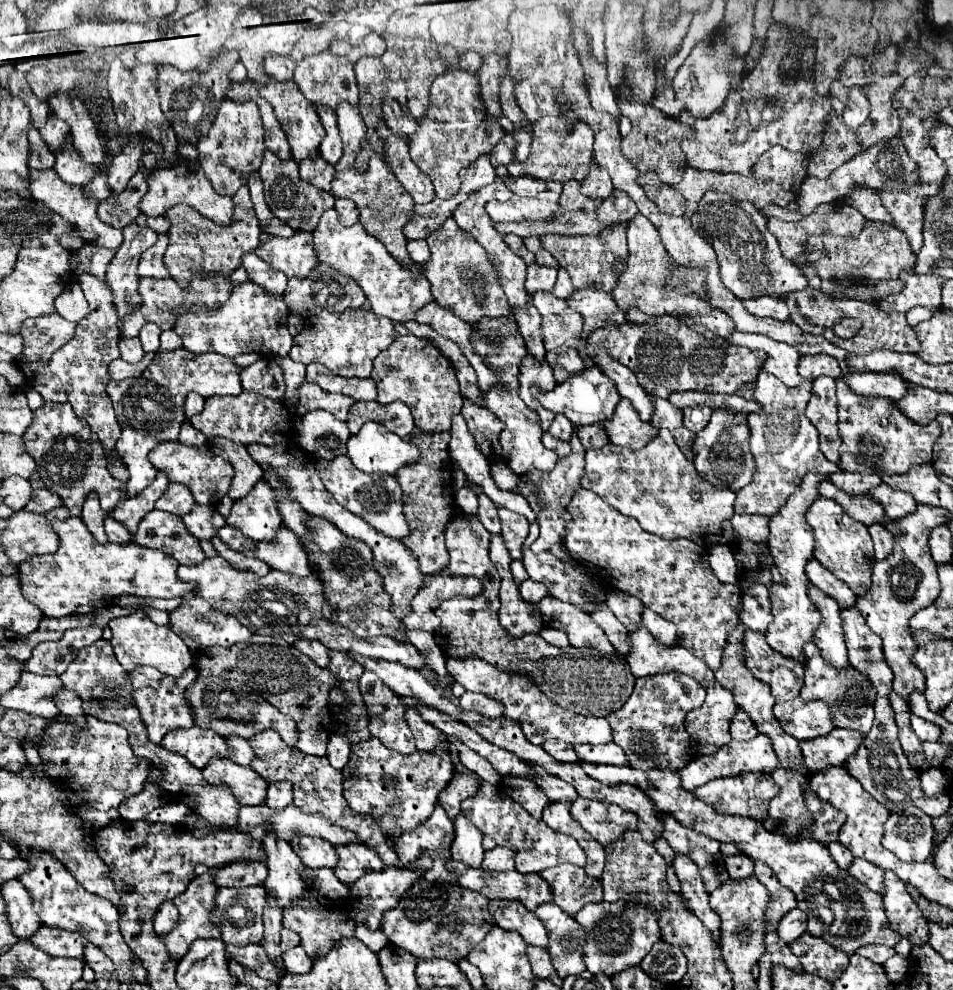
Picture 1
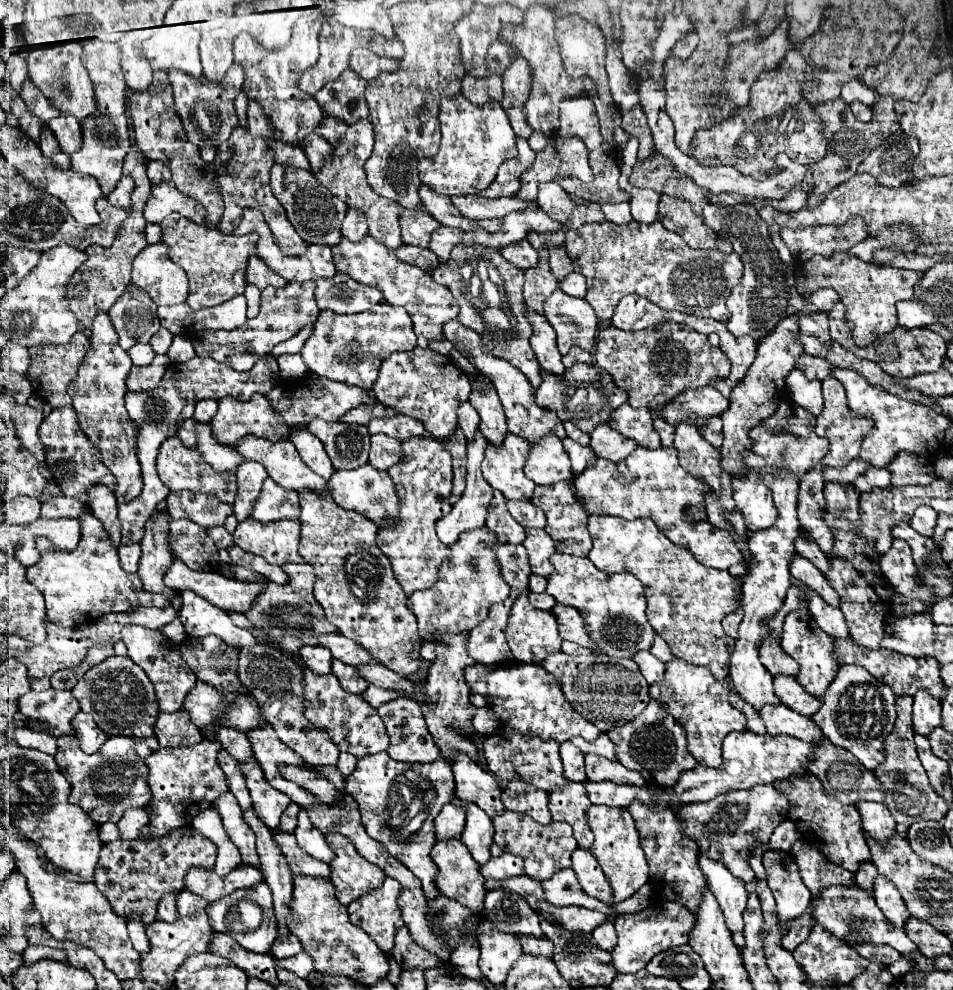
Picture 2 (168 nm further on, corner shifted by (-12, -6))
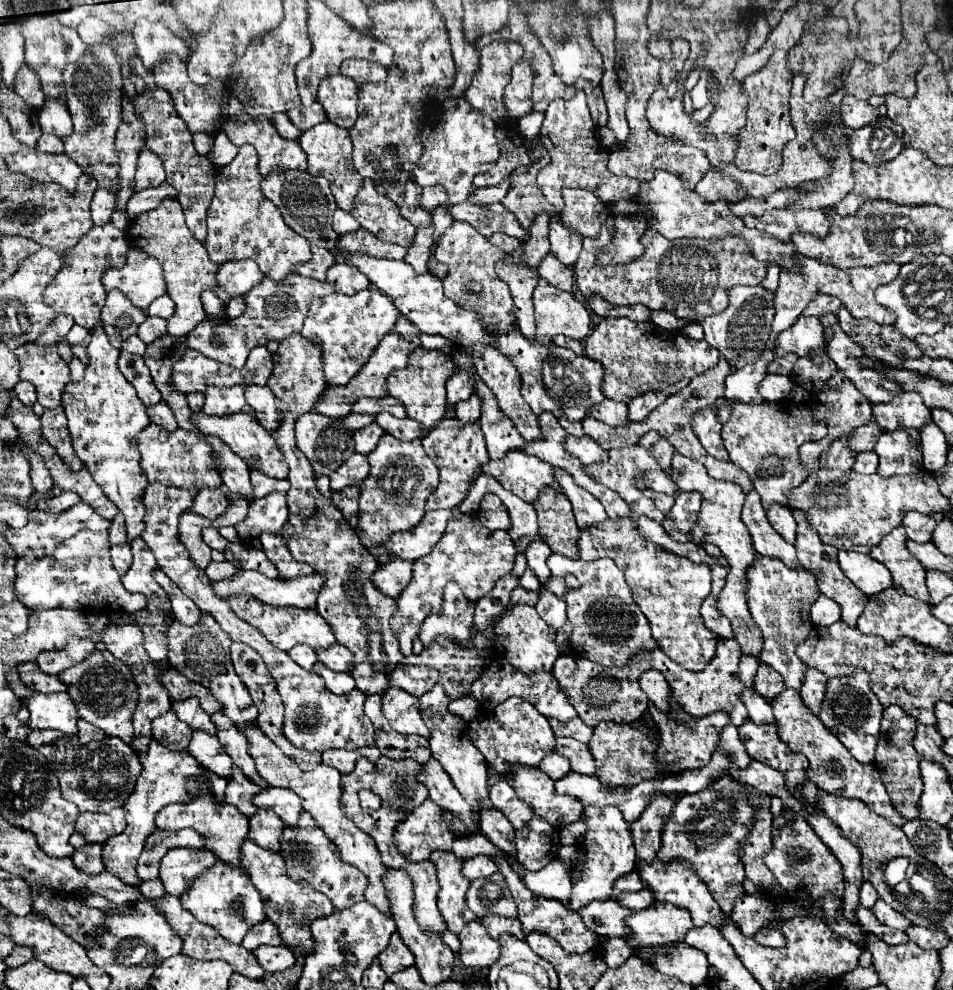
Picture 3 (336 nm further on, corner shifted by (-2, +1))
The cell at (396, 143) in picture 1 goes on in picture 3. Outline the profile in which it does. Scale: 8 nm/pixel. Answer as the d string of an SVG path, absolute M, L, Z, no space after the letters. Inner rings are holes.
M458 203L450 207L450 213L456 221L466 221L478 229L484 237L490 237L494 233L506 233L510 237L516 237L520 241L526 241L530 237L528 229L524 229L514 213L510 213L502 203L492 203L488 207L470 205L470 203Z

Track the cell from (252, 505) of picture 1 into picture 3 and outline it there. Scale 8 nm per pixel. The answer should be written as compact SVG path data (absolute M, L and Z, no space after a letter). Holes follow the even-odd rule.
M256 469L250 471L250 479L252 479L252 487L254 487L254 497L264 497L272 491L280 491L286 493L290 489L290 481L288 479L272 479Z

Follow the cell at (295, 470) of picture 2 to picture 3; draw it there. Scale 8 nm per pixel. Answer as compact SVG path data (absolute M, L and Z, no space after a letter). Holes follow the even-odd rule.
M198 411L192 415L192 421L202 433L222 439L234 453L238 453L248 463L250 469L258 469L274 479L284 479L288 475L288 465L286 465L274 437L272 437L272 433L262 429L262 425L258 425L258 421L254 421L252 415L238 413L234 417L214 417L214 415L206 415L206 413Z

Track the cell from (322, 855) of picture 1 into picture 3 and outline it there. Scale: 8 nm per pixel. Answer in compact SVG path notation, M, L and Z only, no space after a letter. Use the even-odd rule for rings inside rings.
M264 789L254 797L254 805L274 811L286 825L296 825L298 813L302 811L298 795L290 789Z

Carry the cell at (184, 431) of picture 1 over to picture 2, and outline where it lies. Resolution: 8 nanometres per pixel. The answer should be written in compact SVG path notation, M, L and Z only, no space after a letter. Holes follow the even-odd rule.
M190 418L190 420L184 420L184 424L180 426L180 432L178 432L178 438L182 440L182 444L184 446L188 446L188 448L196 448L196 420L194 418Z

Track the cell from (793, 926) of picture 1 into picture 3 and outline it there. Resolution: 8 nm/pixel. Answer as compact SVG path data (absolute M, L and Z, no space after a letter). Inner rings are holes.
M762 927L752 939L758 945L762 945L762 947L782 947L784 945L782 931L778 931L778 929L766 929L766 927Z

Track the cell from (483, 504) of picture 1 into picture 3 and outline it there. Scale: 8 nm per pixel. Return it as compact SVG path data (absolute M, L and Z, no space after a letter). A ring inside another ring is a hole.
M492 493L482 497L480 509L478 509L478 519L482 521L482 525L486 525L492 531L494 529L506 529L508 531L512 527L510 525L510 515L508 515L504 503Z

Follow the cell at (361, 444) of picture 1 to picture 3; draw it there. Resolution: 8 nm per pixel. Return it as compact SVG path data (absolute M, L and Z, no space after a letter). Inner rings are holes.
M372 423L372 425L364 427L364 429L358 429L358 431L354 433L356 451L362 453L362 455L368 455L368 453L378 445L378 441L380 441L382 435L384 435L384 431L382 431L382 427L376 425L376 423Z

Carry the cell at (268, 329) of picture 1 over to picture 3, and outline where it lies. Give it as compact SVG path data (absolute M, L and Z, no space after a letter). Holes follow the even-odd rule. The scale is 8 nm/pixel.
M290 273L280 283L274 283L266 277L246 293L246 311L242 317L228 319L222 325L212 325L208 319L198 323L196 329L188 335L188 347L200 351L210 359L218 359L226 365L242 367L246 365L246 357L254 347L266 345L268 341L282 341L282 337L302 331L302 323L306 319L308 307L314 301L314 297L326 297L330 293L334 293L334 287L330 283L320 283L310 277L302 277L298 273ZM272 297L274 297L274 309L272 309ZM214 337L218 337L222 345L212 343Z

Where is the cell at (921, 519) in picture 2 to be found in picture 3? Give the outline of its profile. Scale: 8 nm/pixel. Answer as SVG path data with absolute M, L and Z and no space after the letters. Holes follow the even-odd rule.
M910 511L910 513L906 513L902 525L906 527L906 533L908 533L908 537L912 541L928 543L931 540L932 531L936 527L936 521L932 517L928 517L928 515Z

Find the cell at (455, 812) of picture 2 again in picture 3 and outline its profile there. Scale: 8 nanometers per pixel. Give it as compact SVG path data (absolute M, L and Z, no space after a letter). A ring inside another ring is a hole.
M426 799L394 829L394 845L408 861L428 861L432 851L452 851L454 837L442 821L442 809Z

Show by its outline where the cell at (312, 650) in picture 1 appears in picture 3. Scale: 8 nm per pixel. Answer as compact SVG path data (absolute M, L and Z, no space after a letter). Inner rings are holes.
M296 645L294 649L288 651L288 655L290 655L300 667L304 667L304 669L308 669L308 671L310 671L312 665L318 661L314 649L312 649L312 647L306 647L306 645Z

